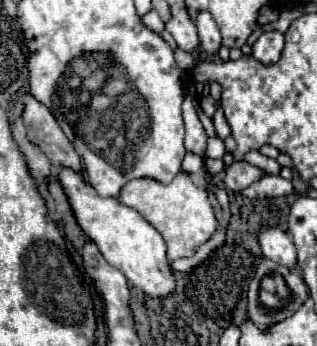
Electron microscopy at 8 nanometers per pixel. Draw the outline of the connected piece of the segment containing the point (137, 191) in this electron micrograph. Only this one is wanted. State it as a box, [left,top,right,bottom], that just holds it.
[118,172,218,260]

